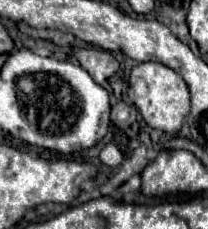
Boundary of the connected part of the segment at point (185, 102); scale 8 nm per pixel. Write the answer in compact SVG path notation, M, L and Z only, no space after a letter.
M144 62L132 68L128 96L136 104L144 122L156 130L178 132L186 114L190 112L190 92L186 82L178 72L158 62Z

